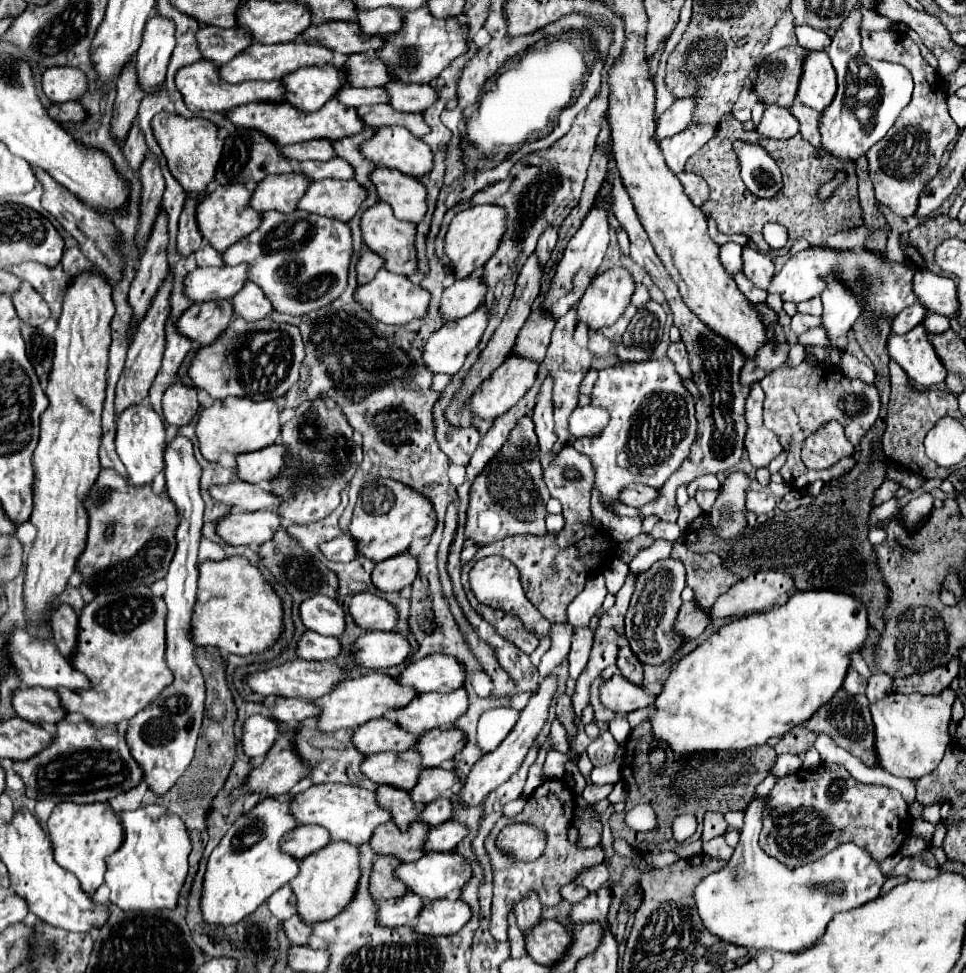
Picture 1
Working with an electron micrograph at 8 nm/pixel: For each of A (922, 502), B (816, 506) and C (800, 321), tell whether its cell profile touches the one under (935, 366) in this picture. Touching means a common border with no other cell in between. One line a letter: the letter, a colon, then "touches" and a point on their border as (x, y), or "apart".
A: apart
B: touches (887, 346)
C: apart

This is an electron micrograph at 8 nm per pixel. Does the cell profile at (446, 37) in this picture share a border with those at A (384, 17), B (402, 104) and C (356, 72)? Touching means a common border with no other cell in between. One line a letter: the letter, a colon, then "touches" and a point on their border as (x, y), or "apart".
A: touches (401, 26)
B: touches (410, 83)
C: touches (385, 65)

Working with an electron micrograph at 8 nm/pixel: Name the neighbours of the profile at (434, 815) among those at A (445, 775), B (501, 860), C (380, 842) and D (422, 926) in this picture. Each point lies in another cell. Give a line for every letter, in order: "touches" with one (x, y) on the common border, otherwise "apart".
A: touches (439, 799)
B: apart
C: touches (425, 822)
D: apart

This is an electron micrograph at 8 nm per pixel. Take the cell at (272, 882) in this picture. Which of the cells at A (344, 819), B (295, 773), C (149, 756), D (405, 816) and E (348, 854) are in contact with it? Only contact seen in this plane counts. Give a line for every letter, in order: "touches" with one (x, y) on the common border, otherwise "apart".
A: touches (291, 812)
B: touches (277, 796)
C: apart
D: apart
E: touches (297, 874)

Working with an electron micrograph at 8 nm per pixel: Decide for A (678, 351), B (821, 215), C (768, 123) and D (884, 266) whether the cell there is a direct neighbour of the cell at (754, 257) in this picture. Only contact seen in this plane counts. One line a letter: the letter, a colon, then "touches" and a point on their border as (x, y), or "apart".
A: apart
B: touches (761, 250)
C: apart
D: touches (771, 279)

